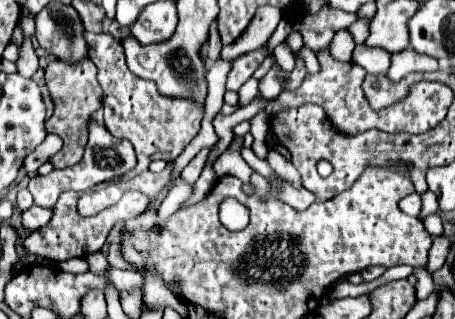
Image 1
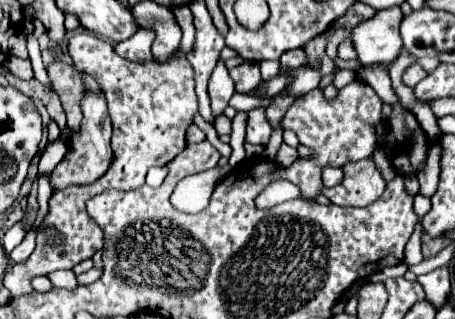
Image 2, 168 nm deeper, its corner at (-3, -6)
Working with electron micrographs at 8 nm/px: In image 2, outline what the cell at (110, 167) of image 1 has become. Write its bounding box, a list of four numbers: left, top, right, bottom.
[50,88,112,190]

